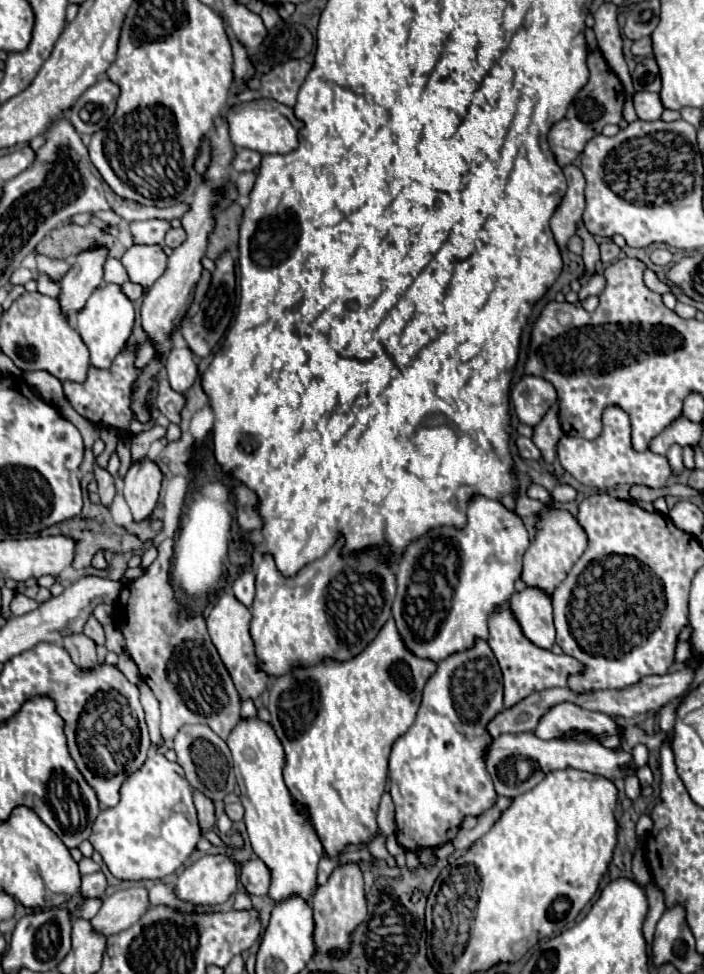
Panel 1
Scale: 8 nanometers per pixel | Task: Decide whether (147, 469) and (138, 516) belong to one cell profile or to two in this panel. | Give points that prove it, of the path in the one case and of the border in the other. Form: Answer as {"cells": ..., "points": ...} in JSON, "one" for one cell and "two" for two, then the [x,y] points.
{"cells":"one","points":[[144,487],[147,506]]}

